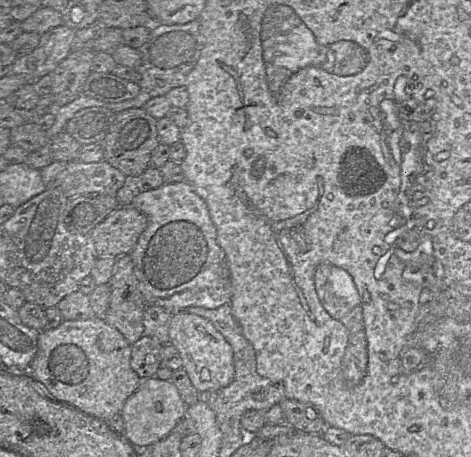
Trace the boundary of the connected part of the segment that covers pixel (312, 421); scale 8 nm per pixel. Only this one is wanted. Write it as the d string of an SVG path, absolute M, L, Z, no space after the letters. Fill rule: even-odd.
M285 398L279 405L284 413L285 422L295 431L322 435L329 427L319 411L309 403Z

